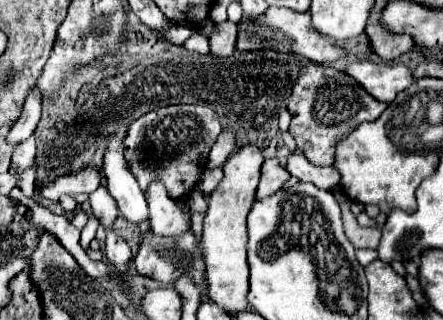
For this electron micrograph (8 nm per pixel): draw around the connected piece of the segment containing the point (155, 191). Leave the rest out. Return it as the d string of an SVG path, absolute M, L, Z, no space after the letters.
M160 180L150 182L146 188L146 202L150 208L152 232L160 236L176 236L190 228L190 214L182 214L168 196L166 186Z

